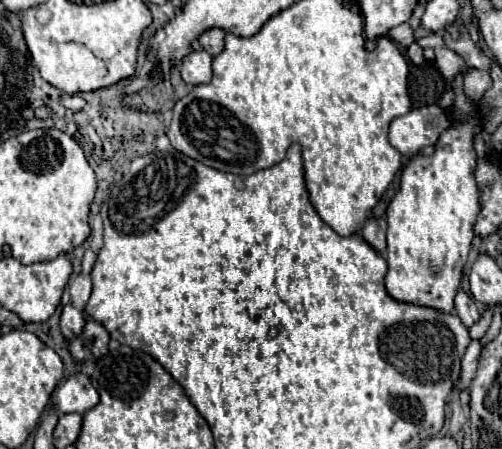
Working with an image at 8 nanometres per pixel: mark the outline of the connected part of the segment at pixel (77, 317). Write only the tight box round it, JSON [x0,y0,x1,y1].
[60,305,86,341]

